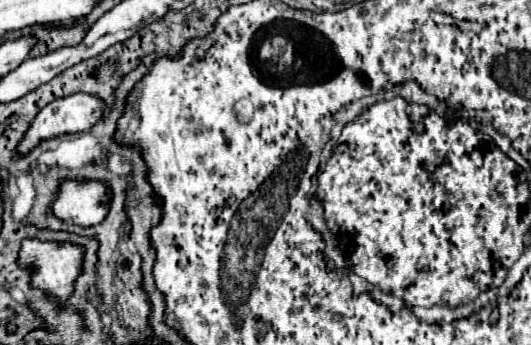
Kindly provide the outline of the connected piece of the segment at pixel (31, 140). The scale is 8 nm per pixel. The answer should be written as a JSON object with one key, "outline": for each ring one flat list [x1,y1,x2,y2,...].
{"outline":[[75,93,69,97,61,97,57,101,51,101,49,105,45,105,45,109,41,109,41,113,37,113,37,117,33,119,33,125,29,125,29,133,21,137,21,145,17,145,17,155,25,157,25,153,31,153,41,141,69,135,69,133,87,131,101,117,101,113,103,113,103,107,99,99,93,95,85,95,85,93]]}

